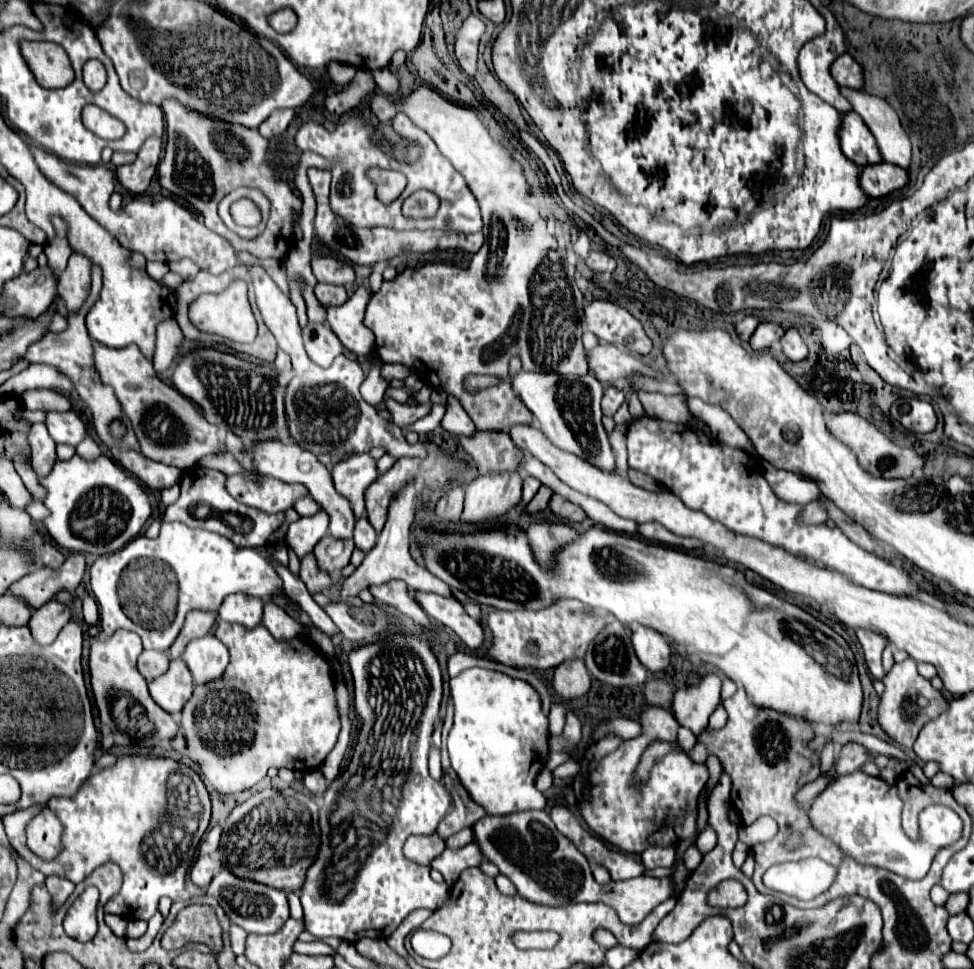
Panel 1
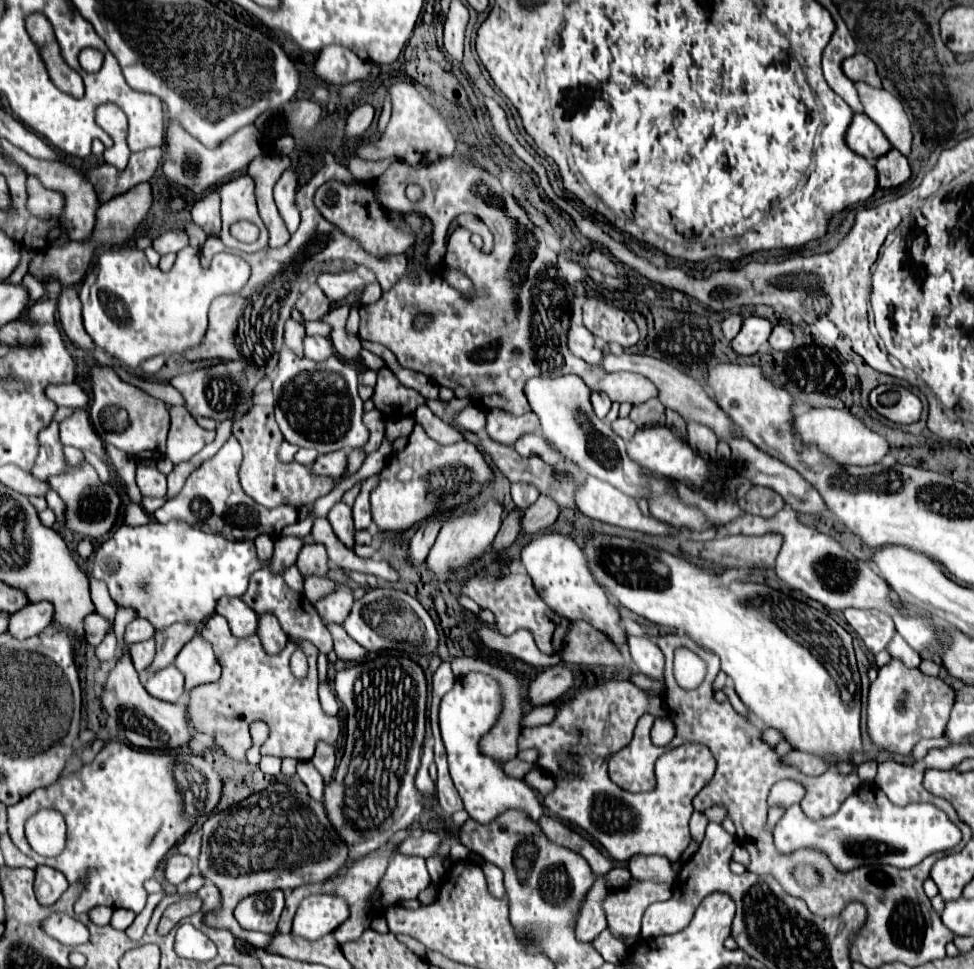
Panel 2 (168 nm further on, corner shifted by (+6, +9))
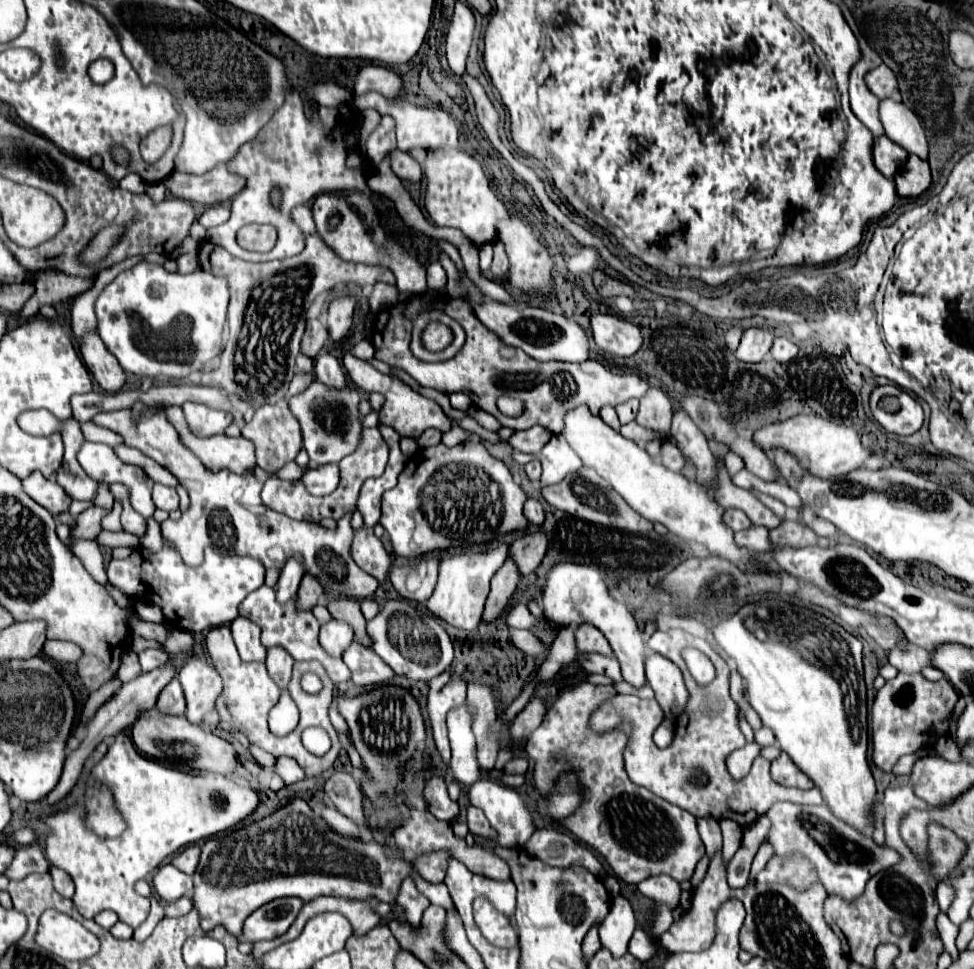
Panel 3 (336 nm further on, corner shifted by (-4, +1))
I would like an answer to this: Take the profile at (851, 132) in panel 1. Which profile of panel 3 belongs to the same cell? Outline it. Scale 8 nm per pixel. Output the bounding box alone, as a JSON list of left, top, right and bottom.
[873,136,907,178]

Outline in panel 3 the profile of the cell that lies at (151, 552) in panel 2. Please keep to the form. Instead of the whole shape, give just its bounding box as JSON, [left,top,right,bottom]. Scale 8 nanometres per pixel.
[107,544,265,634]

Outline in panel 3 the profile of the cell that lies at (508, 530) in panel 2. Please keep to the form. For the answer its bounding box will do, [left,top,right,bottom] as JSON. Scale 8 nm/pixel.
[483,558,521,624]

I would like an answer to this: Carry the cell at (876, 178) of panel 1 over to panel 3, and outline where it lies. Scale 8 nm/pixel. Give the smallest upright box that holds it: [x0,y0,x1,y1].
[895,154,931,198]

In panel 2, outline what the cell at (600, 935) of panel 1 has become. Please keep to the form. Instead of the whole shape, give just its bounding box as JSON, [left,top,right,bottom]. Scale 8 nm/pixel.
[575,876,607,942]

